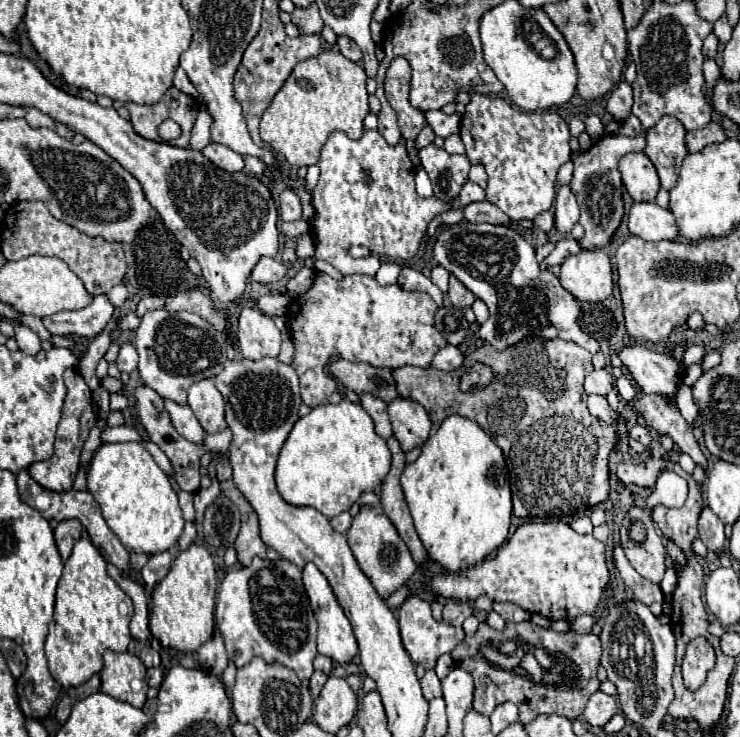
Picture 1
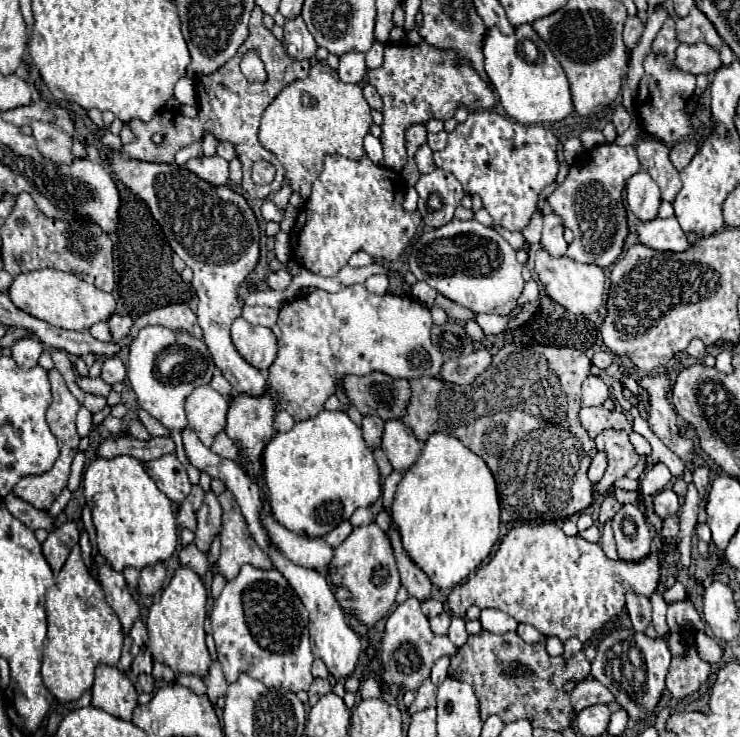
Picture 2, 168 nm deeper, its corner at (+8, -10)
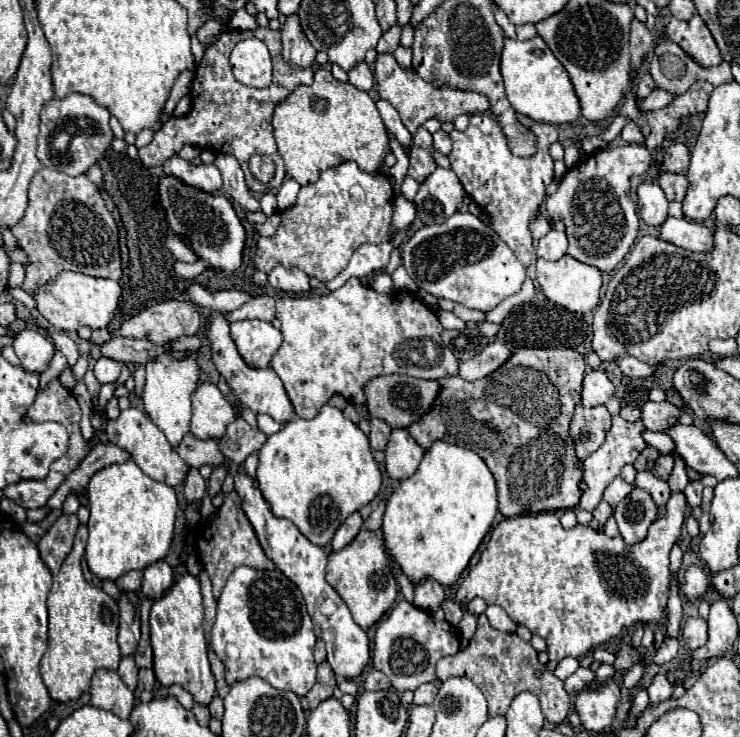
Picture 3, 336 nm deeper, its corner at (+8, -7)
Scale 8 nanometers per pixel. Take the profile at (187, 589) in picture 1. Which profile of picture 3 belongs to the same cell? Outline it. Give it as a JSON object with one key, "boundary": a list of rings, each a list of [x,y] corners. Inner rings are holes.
{"boundary":[[[184,573],[160,601],[154,601],[150,611],[150,641],[154,649],[156,679],[164,687],[178,683],[194,695],[194,701],[208,705],[216,693],[216,679],[210,669],[202,623],[204,607],[200,583],[190,573]]]}

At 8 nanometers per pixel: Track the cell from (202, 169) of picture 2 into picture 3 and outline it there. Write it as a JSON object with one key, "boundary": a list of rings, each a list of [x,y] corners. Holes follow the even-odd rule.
{"boundary":[[[174,155],[172,159],[168,159],[164,163],[164,173],[174,175],[174,177],[182,179],[184,183],[188,183],[188,185],[192,185],[196,189],[208,191],[208,193],[214,193],[214,191],[218,191],[222,187],[222,175],[220,175],[220,171],[218,171],[218,167],[214,163],[194,165],[190,161],[184,161],[182,157]]]}

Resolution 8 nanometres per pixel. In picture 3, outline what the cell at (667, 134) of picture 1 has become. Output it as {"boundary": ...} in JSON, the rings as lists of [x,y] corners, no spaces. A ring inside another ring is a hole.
{"boundary":[[[656,167],[656,183],[662,187],[668,201],[682,201],[688,189],[688,179],[684,175],[672,175],[662,167]]]}

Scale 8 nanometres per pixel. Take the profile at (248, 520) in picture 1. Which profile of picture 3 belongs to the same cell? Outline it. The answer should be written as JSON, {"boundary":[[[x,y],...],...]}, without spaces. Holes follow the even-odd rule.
{"boundary":[[[236,491],[224,495],[224,503],[218,509],[216,519],[210,521],[206,525],[206,529],[202,529],[196,545],[198,545],[200,563],[210,575],[216,599],[220,597],[220,591],[224,589],[224,583],[228,581],[228,575],[232,575],[232,571],[236,567],[240,567],[240,565],[248,565],[248,567],[254,567],[254,569],[272,569],[274,567],[274,563],[262,551],[262,547],[256,539],[256,533],[254,533],[250,521],[246,519],[246,515],[240,507],[240,497],[238,497]]]}

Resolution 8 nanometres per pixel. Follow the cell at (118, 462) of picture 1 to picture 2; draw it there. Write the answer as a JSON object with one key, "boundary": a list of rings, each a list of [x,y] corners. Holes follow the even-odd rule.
{"boundary":[[[132,456],[94,460],[84,472],[84,496],[92,506],[96,548],[112,570],[122,572],[128,566],[142,570],[144,566],[164,562],[174,554],[178,524],[172,502],[158,490],[140,460]]]}

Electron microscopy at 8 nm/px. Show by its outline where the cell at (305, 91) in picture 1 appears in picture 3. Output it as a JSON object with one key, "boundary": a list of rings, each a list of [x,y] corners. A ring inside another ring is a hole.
{"boundary":[[[318,67],[312,85],[296,87],[272,113],[274,139],[284,159],[286,175],[302,187],[318,181],[320,173],[342,161],[356,161],[364,171],[376,173],[390,151],[388,133],[374,99],[350,83],[332,77],[330,67]]]}

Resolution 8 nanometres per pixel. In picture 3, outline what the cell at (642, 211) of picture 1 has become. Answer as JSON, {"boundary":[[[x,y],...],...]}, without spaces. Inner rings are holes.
{"boundary":[[[668,217],[660,225],[660,239],[688,249],[688,251],[710,251],[712,249],[712,231],[706,225],[688,221],[688,219],[676,219]]]}

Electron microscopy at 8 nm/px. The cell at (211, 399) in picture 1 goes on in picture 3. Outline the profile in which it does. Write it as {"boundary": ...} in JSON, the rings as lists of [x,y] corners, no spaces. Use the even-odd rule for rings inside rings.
{"boundary":[[[200,383],[192,393],[192,435],[198,439],[220,439],[226,425],[232,423],[232,407],[222,391],[212,383]]]}

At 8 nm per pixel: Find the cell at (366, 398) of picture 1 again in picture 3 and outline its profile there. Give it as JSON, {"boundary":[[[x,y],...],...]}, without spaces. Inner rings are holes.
{"boundary":[[[372,417],[372,419],[370,419],[370,435],[368,435],[368,439],[370,439],[370,447],[372,447],[372,449],[380,449],[380,451],[384,451],[386,443],[388,443],[388,435],[390,435],[390,431],[392,431],[392,427],[390,427],[388,423],[384,423],[382,419]]]}

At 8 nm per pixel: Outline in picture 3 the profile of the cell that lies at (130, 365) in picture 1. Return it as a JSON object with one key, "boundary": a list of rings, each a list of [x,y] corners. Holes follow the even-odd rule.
{"boundary":[[[100,357],[94,365],[94,375],[100,383],[114,383],[120,377],[120,371],[122,371],[122,363],[108,357]]]}

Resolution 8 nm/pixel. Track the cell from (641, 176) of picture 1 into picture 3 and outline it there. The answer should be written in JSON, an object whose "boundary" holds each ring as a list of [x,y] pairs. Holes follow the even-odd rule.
{"boundary":[[[642,181],[636,189],[638,211],[646,225],[660,227],[668,217],[668,199],[656,181]]]}

